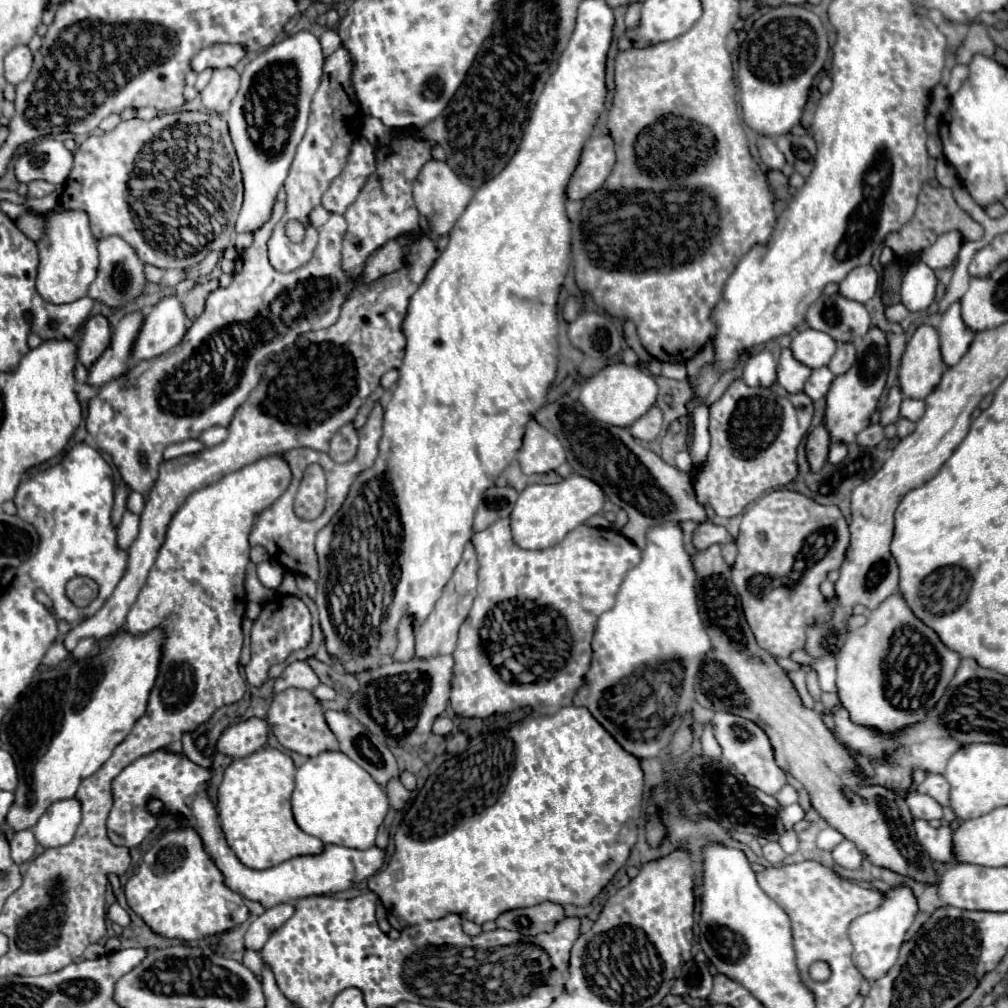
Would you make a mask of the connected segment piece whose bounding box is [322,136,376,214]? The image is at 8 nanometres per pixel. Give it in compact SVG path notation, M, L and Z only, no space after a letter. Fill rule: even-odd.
M358 138L348 156L348 166L330 184L322 196L322 206L334 214L344 214L346 208L356 202L364 182L376 172L374 146L366 138Z

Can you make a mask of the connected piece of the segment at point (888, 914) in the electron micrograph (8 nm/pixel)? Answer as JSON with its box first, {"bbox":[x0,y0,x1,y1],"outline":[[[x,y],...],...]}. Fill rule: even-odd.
{"bbox":[850,888,918,982],"outline":[[[892,888],[882,906],[874,912],[862,914],[858,916],[852,924],[850,924],[850,940],[854,944],[854,966],[858,968],[858,972],[868,980],[868,982],[876,982],[880,980],[896,962],[898,958],[898,950],[904,942],[904,934],[910,928],[910,924],[914,922],[918,904],[914,894],[908,888]]]}

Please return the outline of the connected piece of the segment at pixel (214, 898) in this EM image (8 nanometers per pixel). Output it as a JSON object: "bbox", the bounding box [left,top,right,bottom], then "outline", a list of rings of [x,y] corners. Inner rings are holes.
{"bbox":[124,828,248,942],"outline":[[[190,828],[164,832],[150,850],[144,852],[142,864],[124,886],[128,906],[164,938],[184,942],[202,940],[208,934],[222,934],[238,928],[248,918],[248,908],[240,894],[224,886],[224,878],[202,848],[198,834]]]}

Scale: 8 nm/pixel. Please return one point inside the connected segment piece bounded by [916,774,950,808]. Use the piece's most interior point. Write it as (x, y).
(934, 785)

